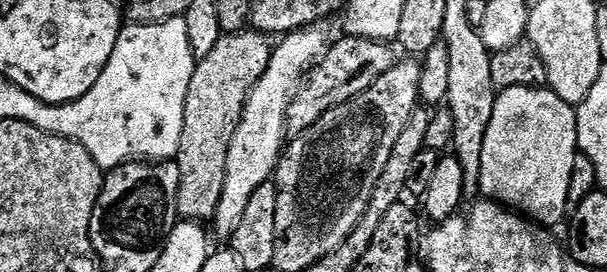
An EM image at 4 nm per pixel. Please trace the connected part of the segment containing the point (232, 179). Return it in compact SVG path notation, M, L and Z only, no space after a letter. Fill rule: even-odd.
M312 26L284 35L280 39L283 41L274 45L265 74L261 74L257 86L253 86L249 94L237 134L233 136L233 146L229 146L225 190L213 217L213 225L215 224L216 230L224 238L234 236L241 222L241 214L245 214L245 206L249 206L249 198L253 198L253 190L268 183L274 177L275 169L279 167L279 161L285 151L287 111L307 73L325 51L323 36L319 30L318 27Z

